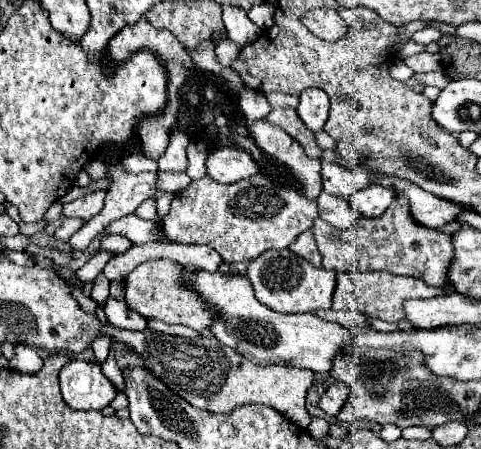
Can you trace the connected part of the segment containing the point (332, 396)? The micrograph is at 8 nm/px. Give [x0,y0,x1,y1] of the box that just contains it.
[320,381,350,415]

